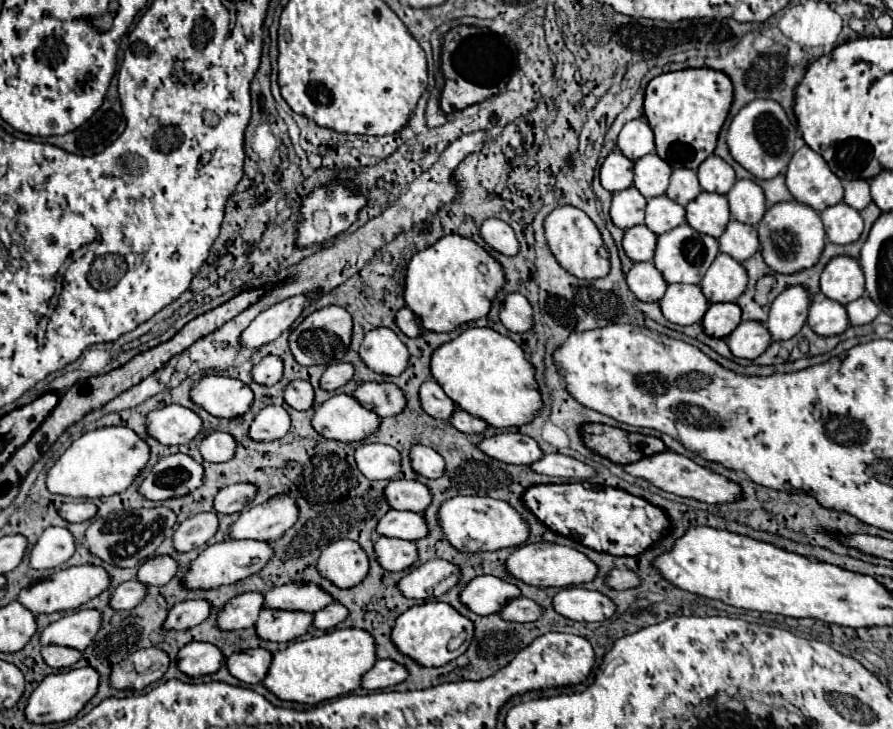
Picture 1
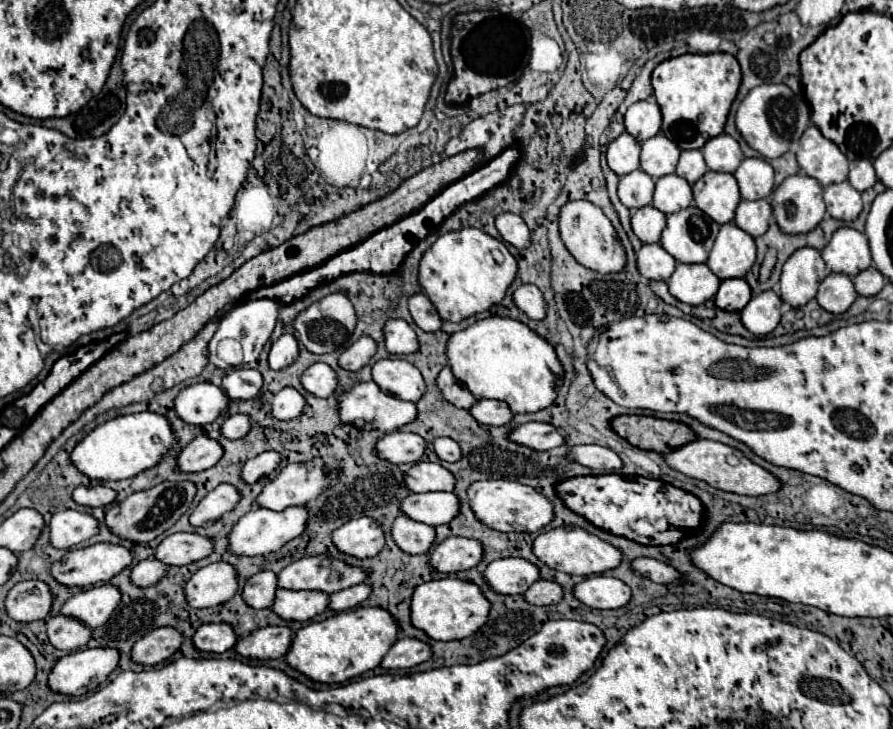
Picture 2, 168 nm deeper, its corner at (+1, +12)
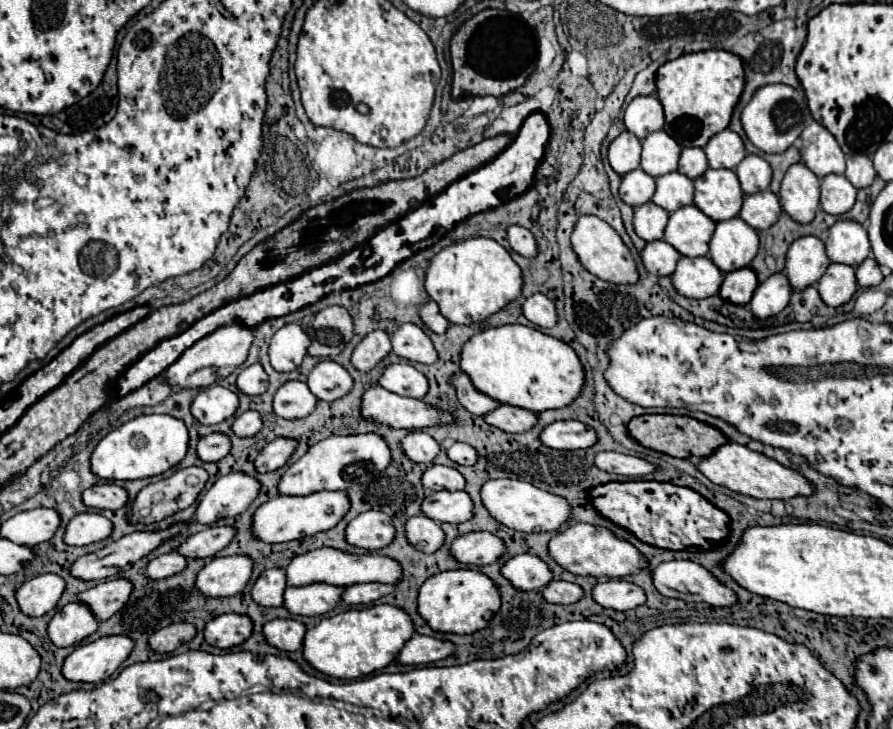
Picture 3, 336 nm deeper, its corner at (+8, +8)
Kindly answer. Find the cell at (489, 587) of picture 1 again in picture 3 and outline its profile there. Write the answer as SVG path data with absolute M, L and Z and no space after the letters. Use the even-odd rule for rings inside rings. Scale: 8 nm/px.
M516 555L510 561L506 561L500 569L502 577L506 577L516 591L534 591L542 589L550 583L552 573L544 561L540 561L534 555Z

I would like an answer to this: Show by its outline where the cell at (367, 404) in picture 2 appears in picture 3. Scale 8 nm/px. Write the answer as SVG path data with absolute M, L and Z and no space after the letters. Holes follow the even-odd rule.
M372 385L364 391L360 415L366 421L378 421L392 429L424 429L436 423L452 423L452 415L428 407L420 399L390 393L380 385Z

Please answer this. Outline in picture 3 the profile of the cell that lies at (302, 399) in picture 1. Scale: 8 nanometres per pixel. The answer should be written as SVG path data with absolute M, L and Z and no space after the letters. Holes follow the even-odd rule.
M322 361L310 371L306 385L320 401L336 401L352 389L352 377L342 365Z

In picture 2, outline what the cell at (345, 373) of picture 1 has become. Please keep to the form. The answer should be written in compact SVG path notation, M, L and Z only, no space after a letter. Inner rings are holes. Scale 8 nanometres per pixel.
M361 337L357 339L349 349L345 349L339 357L339 365L349 371L359 371L369 363L369 359L375 355L377 343L371 337Z

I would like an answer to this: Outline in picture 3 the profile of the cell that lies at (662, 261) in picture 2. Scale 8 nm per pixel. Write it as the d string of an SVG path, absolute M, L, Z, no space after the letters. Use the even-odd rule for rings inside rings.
M664 241L646 243L646 247L642 251L642 263L644 263L646 271L660 275L660 277L672 275L678 259L680 259L680 253L674 247L668 247L668 243L664 243Z

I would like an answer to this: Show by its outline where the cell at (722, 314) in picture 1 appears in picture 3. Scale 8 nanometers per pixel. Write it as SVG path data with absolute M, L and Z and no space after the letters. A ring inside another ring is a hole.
M744 267L724 277L720 287L720 297L732 305L748 305L756 287L758 287L758 279L754 271Z

